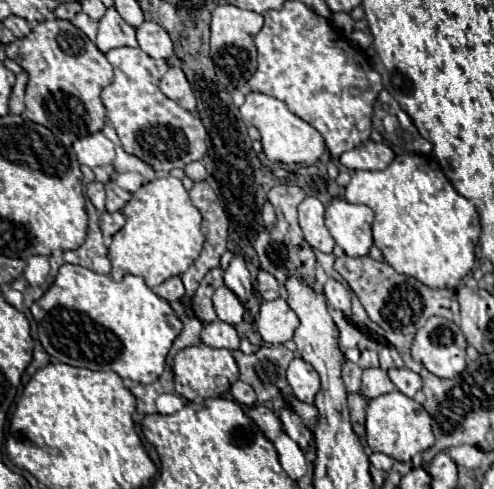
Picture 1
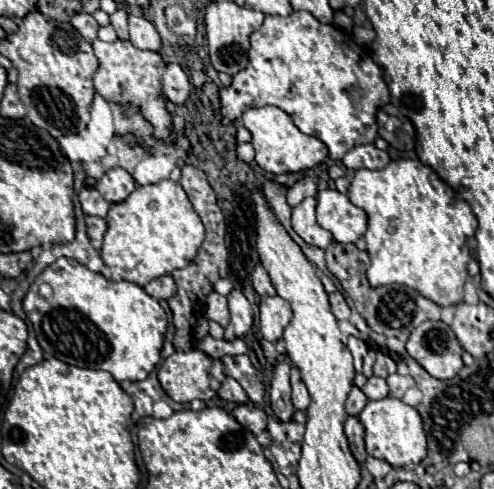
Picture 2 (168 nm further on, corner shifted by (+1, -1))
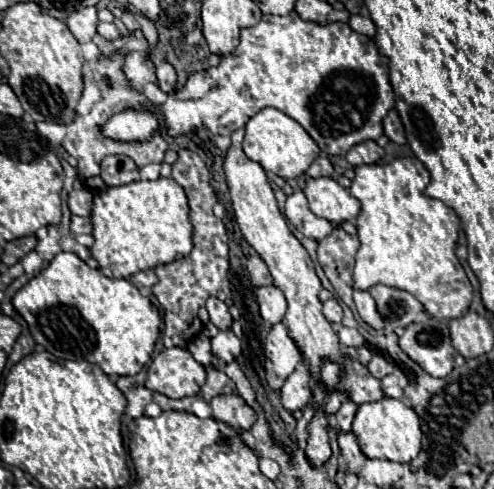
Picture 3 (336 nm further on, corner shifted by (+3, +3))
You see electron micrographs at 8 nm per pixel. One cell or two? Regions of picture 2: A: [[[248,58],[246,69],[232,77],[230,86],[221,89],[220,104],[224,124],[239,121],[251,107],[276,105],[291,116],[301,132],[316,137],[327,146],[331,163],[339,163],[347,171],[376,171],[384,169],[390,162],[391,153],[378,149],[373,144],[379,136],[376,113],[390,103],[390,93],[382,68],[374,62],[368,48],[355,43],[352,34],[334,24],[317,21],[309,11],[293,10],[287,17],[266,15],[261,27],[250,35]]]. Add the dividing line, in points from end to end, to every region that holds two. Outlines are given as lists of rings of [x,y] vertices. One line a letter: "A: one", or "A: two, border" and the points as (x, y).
A: two, border (372, 144), (358, 144), (341, 159), (340, 163)

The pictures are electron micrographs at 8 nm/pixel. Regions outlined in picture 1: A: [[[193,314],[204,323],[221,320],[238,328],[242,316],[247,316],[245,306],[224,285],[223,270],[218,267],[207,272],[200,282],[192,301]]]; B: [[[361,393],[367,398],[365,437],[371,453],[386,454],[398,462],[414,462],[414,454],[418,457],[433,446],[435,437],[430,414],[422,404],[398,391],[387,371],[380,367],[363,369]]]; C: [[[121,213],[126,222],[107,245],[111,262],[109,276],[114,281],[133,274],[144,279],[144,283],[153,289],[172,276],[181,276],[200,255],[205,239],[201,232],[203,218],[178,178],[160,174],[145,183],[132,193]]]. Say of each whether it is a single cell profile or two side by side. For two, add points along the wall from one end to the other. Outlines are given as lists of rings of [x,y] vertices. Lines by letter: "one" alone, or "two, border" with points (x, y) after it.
A: two, border (223, 285), (220, 285), (211, 296), (213, 310), (218, 319)
B: two, border (396, 389), (381, 395), (367, 401)
C: one

